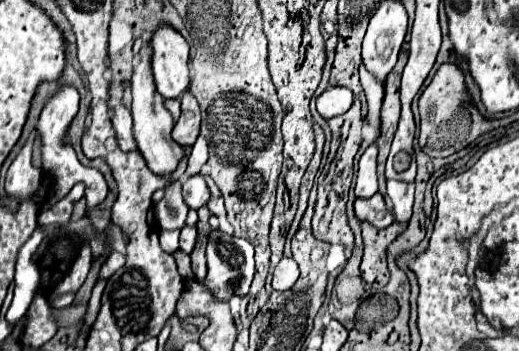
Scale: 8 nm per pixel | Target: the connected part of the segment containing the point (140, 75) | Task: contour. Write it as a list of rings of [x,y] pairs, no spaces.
[[[145,41],[139,49],[139,63],[133,69],[133,79],[131,79],[131,91],[133,91],[133,105],[131,105],[131,113],[133,113],[133,135],[137,141],[137,147],[147,163],[147,167],[159,175],[159,177],[167,177],[171,175],[179,161],[185,157],[185,149],[181,149],[173,139],[171,139],[171,131],[173,131],[173,117],[171,113],[165,109],[163,105],[163,97],[159,97],[159,91],[155,89],[155,81],[153,81],[153,73],[151,73],[151,45],[149,41]]]

